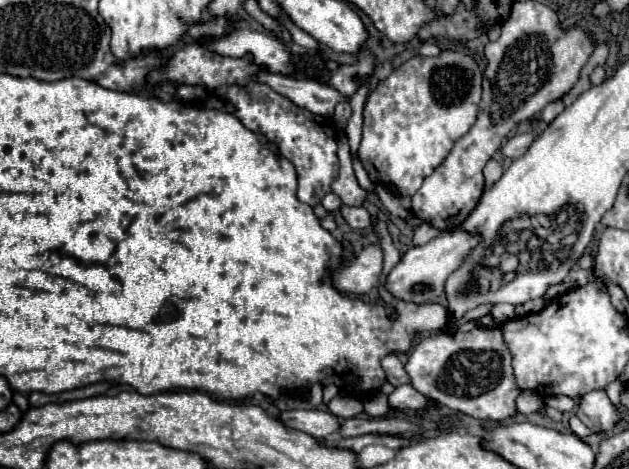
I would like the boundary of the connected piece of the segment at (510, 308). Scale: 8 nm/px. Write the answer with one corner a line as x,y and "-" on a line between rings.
501,303
494,306
491,311
491,314
500,319
502,322
512,319
511,316
514,316
516,307
511,304

